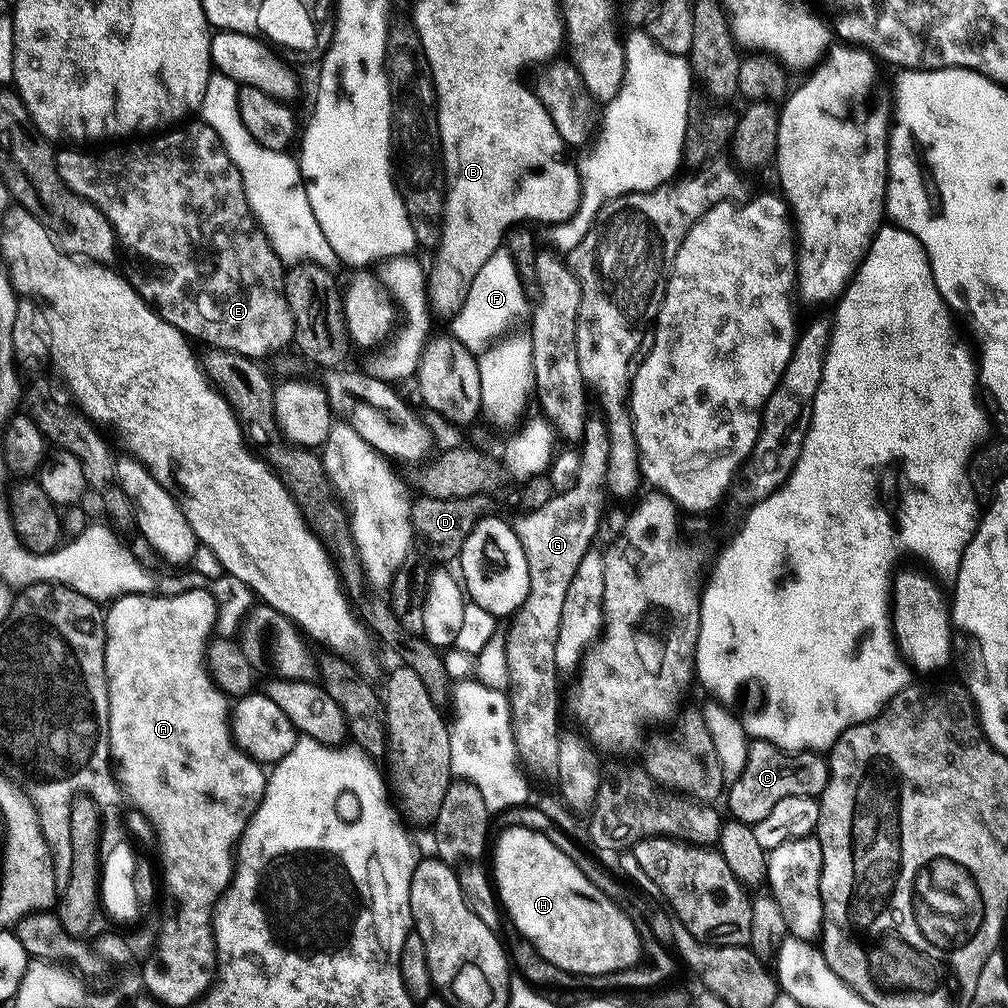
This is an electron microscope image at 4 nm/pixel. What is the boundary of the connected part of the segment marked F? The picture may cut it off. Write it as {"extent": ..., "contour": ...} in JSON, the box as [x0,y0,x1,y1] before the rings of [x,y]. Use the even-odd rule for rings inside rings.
{"extent":[450,246,528,352],"contour":[[[502,246],[482,264],[478,274],[474,276],[462,309],[450,322],[450,332],[456,340],[476,352],[485,349],[492,341],[501,337],[510,322],[525,309],[526,312],[527,308],[528,303],[514,260],[506,247]]]}

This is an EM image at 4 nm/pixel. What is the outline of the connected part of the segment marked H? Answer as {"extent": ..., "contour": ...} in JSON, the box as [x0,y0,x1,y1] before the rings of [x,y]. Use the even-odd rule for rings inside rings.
{"extent":[490,826,641,974],"contour":[[[508,826],[503,830],[505,832],[496,840],[490,863],[494,891],[503,915],[507,919],[509,916],[510,924],[532,944],[534,950],[547,962],[574,974],[609,974],[610,971],[635,966],[641,955],[639,936],[625,909],[590,882],[578,866],[537,829]]]}

